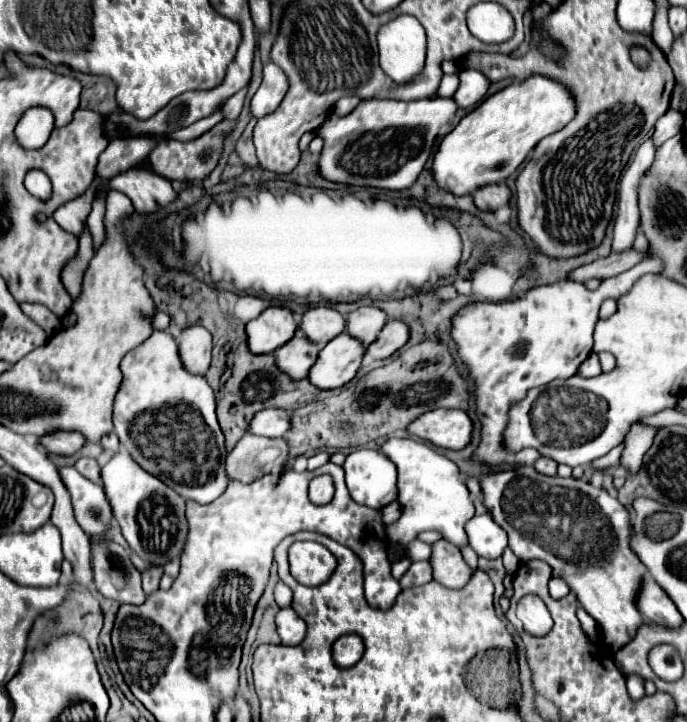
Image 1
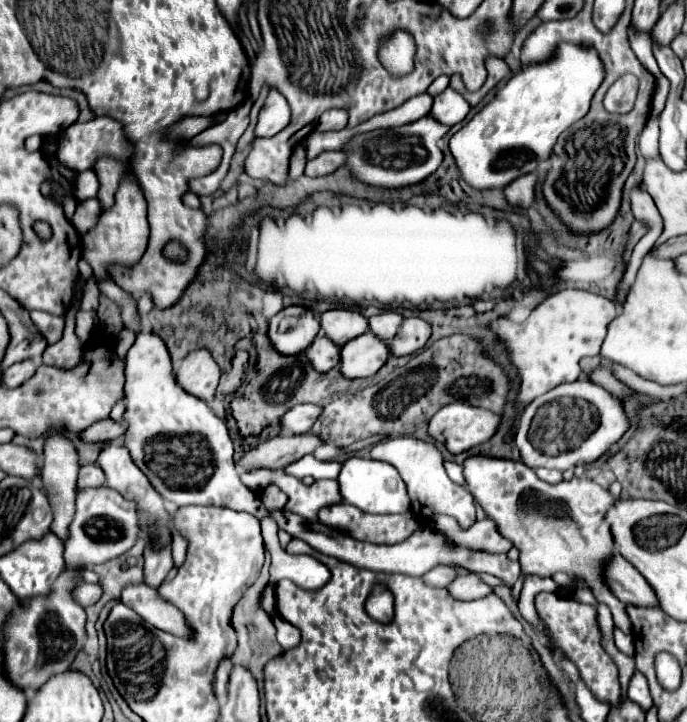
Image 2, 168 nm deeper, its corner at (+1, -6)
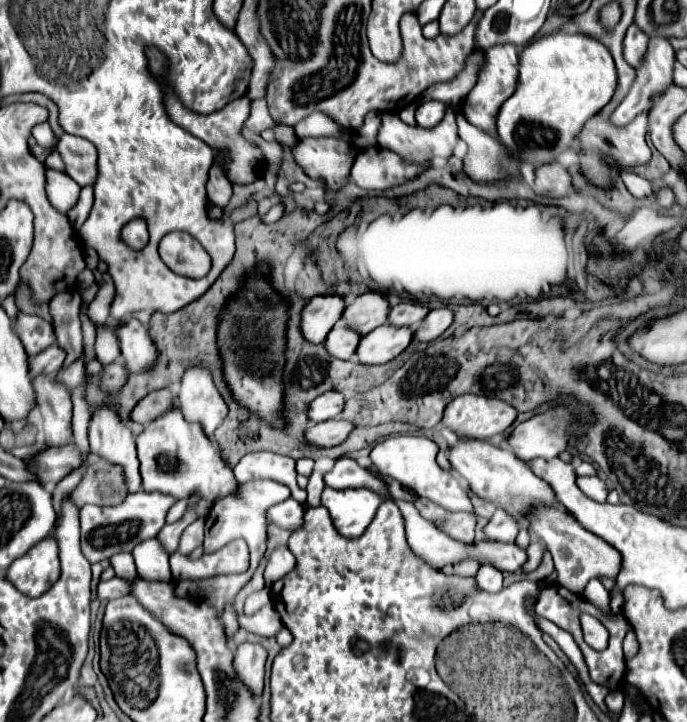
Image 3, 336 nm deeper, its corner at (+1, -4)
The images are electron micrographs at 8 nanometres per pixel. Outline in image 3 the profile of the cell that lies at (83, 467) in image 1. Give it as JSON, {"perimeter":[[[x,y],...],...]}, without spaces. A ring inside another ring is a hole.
{"perimeter":[[[105,459],[89,465],[71,493],[71,501],[81,509],[83,505],[117,505],[129,495],[125,485],[123,467],[113,465]]]}

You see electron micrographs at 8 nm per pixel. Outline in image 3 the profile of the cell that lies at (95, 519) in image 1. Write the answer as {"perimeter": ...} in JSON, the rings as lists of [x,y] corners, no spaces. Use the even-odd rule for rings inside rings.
{"perimeter":[[[139,491],[127,495],[127,499],[117,507],[93,507],[85,505],[81,509],[81,551],[89,563],[99,563],[109,559],[111,555],[133,551],[145,539],[157,537],[161,527],[165,525],[167,511],[177,503],[175,497],[161,491]]]}

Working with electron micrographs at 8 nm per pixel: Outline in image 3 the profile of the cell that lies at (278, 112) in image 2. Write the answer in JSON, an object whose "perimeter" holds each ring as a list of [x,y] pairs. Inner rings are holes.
{"perimeter":[[[275,125],[275,129],[267,129],[267,131],[263,131],[261,135],[263,135],[263,139],[267,139],[267,141],[283,141],[283,143],[289,145],[289,147],[293,147],[293,143],[295,143],[295,133],[293,133],[293,129],[285,127],[285,125]]]}

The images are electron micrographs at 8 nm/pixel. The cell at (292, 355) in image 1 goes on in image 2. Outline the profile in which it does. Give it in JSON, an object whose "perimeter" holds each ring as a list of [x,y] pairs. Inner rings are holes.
{"perimeter":[[[317,335],[313,343],[305,349],[305,357],[309,359],[311,367],[317,373],[327,373],[329,369],[337,367],[337,357],[339,357],[339,347],[333,345],[325,335]]]}

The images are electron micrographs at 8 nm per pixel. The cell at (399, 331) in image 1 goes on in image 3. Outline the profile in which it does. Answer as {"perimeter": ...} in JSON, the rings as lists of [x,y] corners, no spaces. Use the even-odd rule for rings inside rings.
{"perimeter":[[[449,307],[433,309],[415,331],[415,341],[433,341],[441,337],[453,323],[453,311]]]}

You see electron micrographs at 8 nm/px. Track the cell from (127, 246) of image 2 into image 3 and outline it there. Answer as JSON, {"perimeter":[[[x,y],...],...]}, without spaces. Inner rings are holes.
{"perimeter":[[[135,219],[133,223],[129,223],[125,229],[123,229],[123,239],[129,247],[133,249],[141,249],[145,247],[149,235],[147,235],[147,225],[143,219]]]}

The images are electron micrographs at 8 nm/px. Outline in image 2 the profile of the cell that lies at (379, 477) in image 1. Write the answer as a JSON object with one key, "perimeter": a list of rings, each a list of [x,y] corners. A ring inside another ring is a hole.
{"perimeter":[[[351,457],[343,463],[343,469],[337,477],[341,495],[345,503],[359,507],[365,513],[405,513],[409,509],[409,497],[405,491],[405,483],[401,481],[397,469],[385,461],[365,459],[365,457]]]}

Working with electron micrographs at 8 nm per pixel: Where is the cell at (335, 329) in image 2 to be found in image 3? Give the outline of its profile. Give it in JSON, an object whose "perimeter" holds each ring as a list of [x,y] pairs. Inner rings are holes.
{"perimeter":[[[367,291],[359,295],[351,305],[345,307],[345,323],[353,327],[355,331],[361,331],[367,335],[375,327],[381,327],[387,323],[389,317],[389,301],[379,291]]]}

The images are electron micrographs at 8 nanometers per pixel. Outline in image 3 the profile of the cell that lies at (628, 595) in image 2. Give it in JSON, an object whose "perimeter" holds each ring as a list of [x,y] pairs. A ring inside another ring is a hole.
{"perimeter":[[[537,505],[527,515],[529,515],[527,523],[529,523],[531,535],[537,535],[545,543],[549,553],[553,555],[555,571],[557,571],[557,583],[561,587],[579,595],[585,589],[589,579],[593,579],[593,577],[615,579],[617,571],[621,571],[619,553],[613,547],[609,547],[609,543],[599,539],[597,535],[585,531],[569,513],[565,513],[557,507]]]}

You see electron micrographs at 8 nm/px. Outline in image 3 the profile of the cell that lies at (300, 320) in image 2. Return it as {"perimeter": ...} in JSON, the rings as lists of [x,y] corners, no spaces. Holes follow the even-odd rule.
{"perimeter":[[[319,295],[313,297],[305,311],[303,311],[303,321],[301,329],[305,339],[311,343],[323,343],[333,325],[341,319],[345,309],[343,297],[341,295]]]}

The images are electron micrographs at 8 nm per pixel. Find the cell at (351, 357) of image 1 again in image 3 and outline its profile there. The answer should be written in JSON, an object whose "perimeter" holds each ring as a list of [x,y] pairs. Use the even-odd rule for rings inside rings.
{"perimeter":[[[395,325],[377,327],[375,331],[367,333],[361,339],[357,347],[359,363],[381,365],[395,359],[413,341],[413,333],[415,331],[411,327],[395,327]]]}

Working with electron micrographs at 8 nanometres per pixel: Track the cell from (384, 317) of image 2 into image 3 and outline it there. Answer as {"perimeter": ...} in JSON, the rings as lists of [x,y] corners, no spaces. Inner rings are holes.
{"perimeter":[[[403,301],[403,303],[399,303],[391,309],[389,321],[397,327],[403,327],[403,325],[417,327],[427,317],[427,313],[429,313],[429,307],[419,305],[419,303],[405,303]]]}

